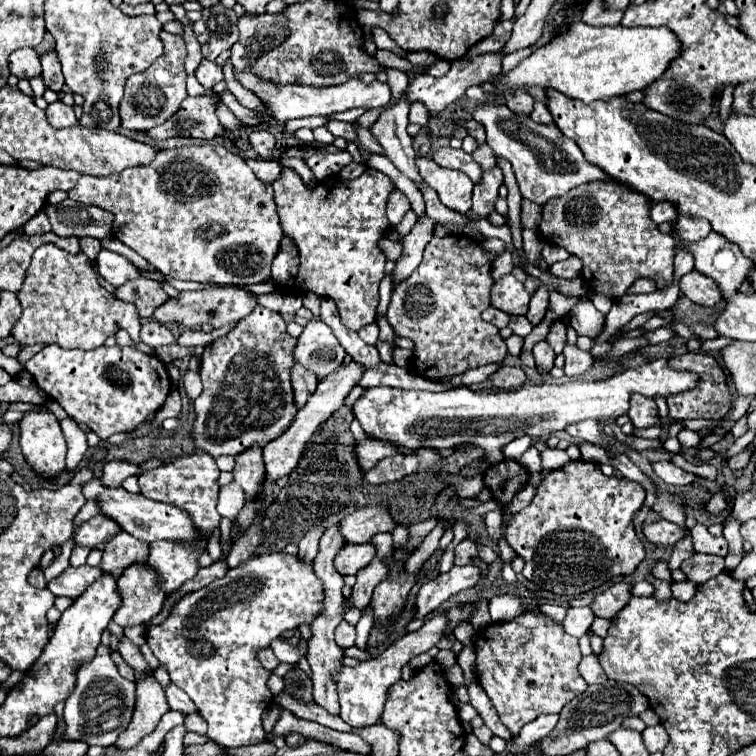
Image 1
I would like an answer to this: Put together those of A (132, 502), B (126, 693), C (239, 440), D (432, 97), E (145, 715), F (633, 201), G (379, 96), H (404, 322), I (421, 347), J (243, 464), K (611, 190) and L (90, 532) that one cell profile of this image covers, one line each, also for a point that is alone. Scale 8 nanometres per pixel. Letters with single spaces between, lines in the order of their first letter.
A
B
C
D
E
F K
G
H I
J
L

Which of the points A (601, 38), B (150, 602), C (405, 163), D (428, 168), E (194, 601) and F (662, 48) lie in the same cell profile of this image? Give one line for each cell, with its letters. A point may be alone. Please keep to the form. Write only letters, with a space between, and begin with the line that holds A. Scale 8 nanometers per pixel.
A F
B
C
D
E

